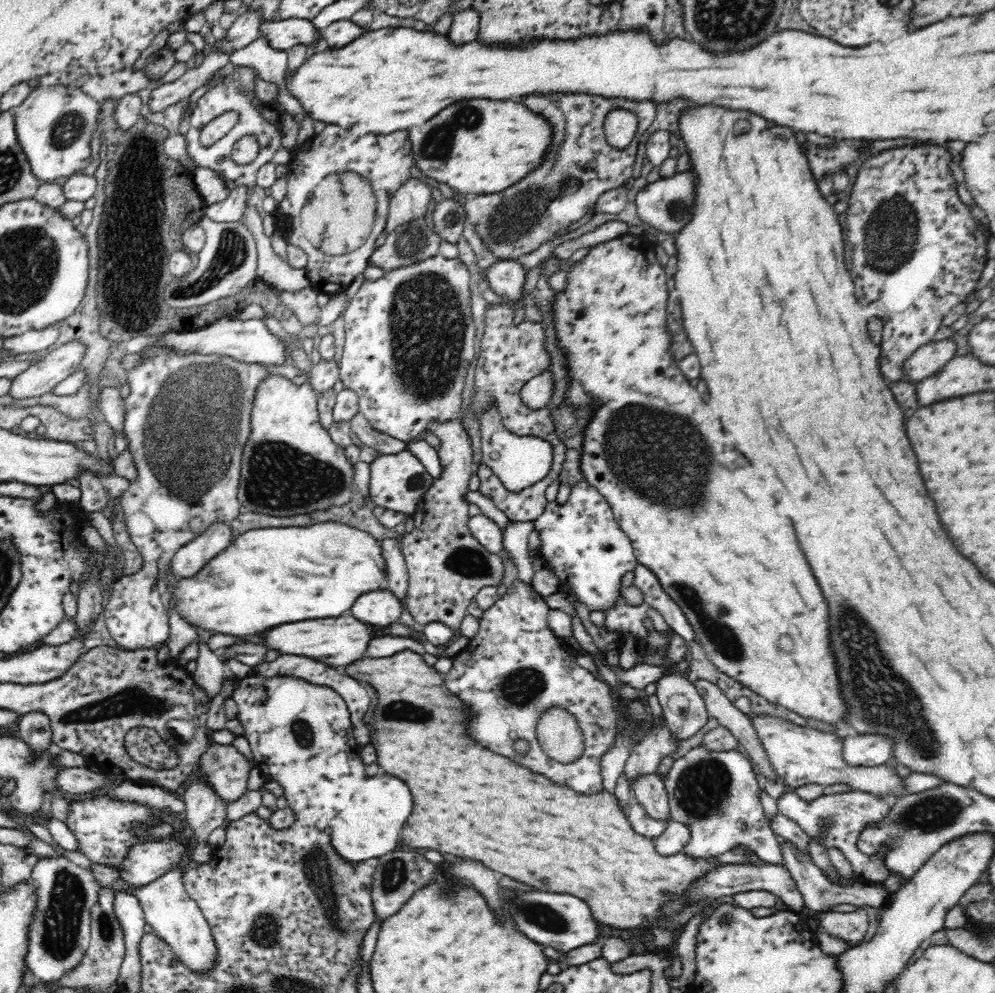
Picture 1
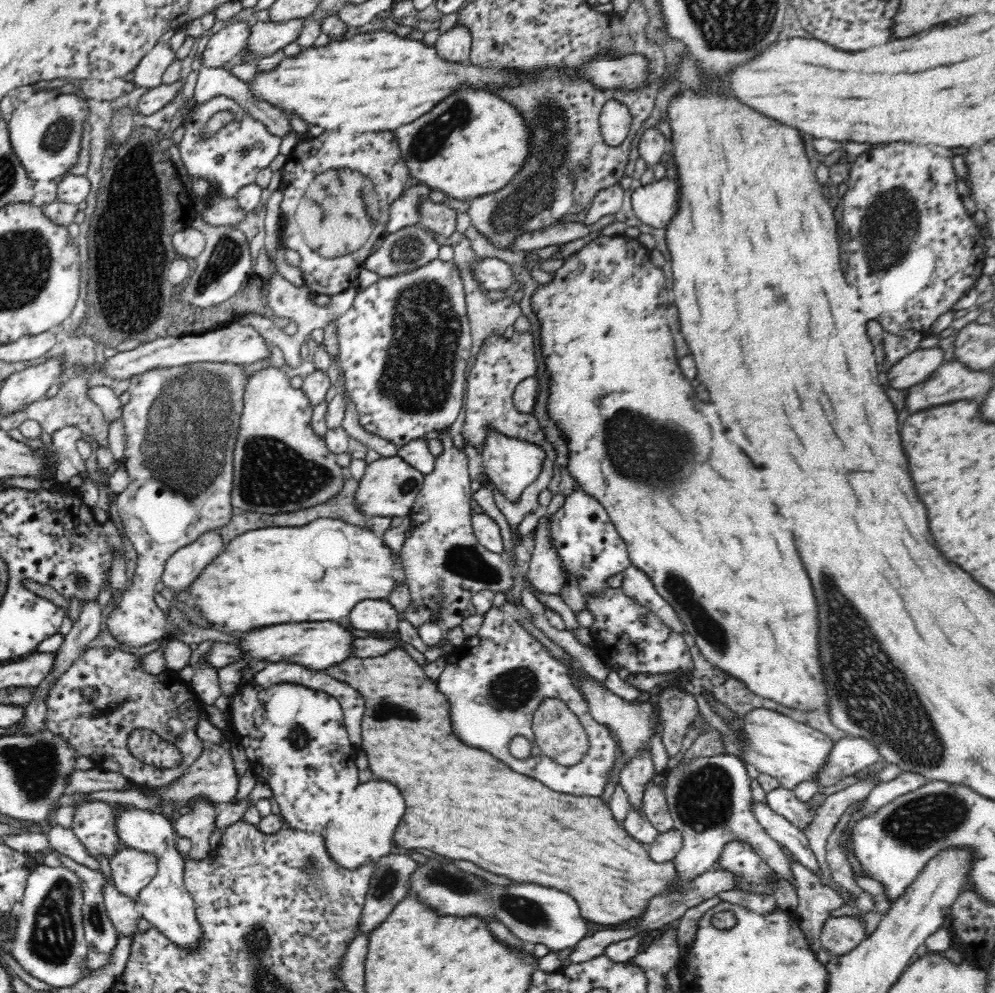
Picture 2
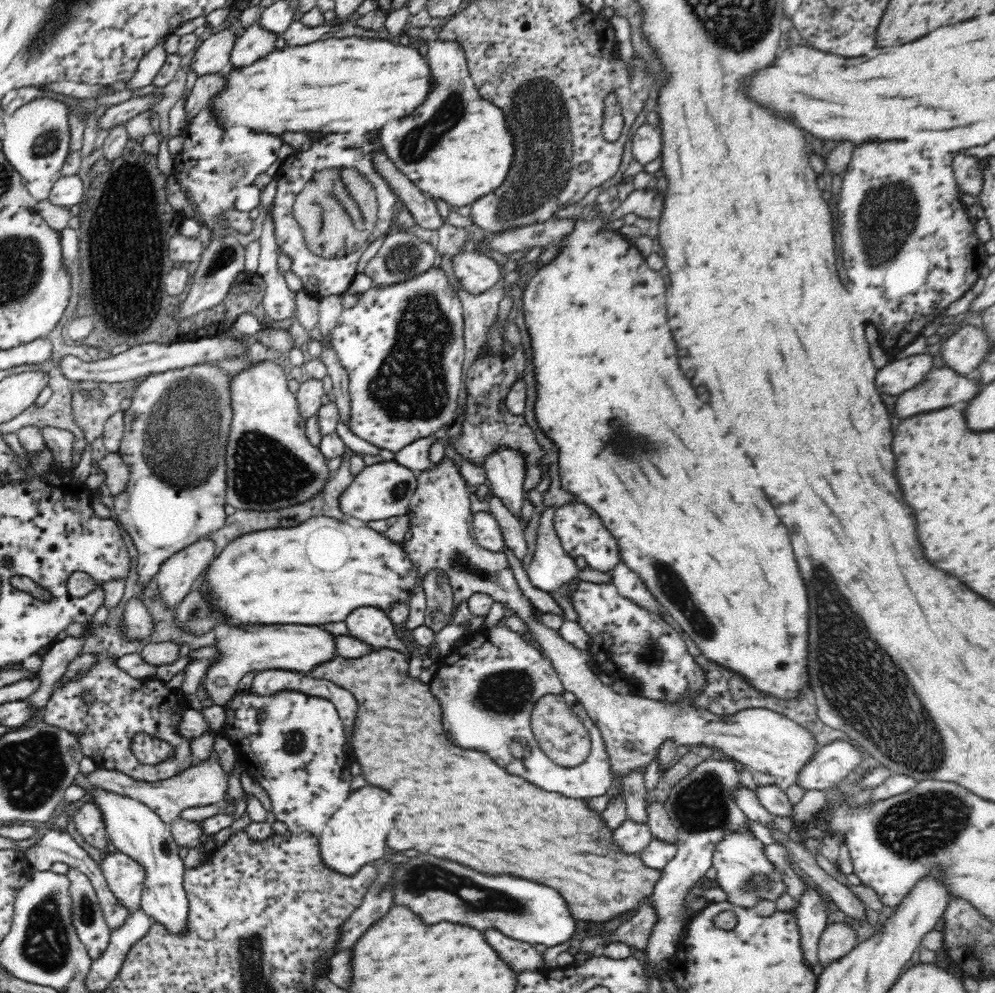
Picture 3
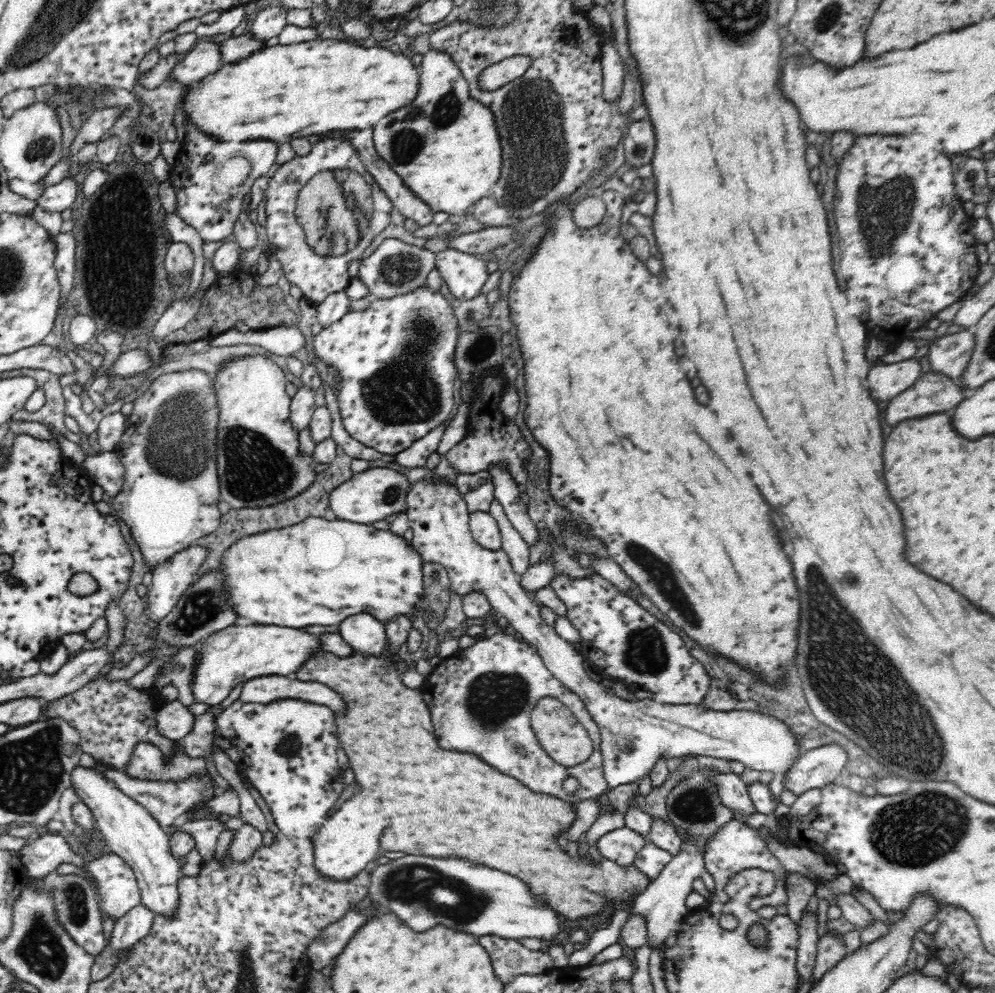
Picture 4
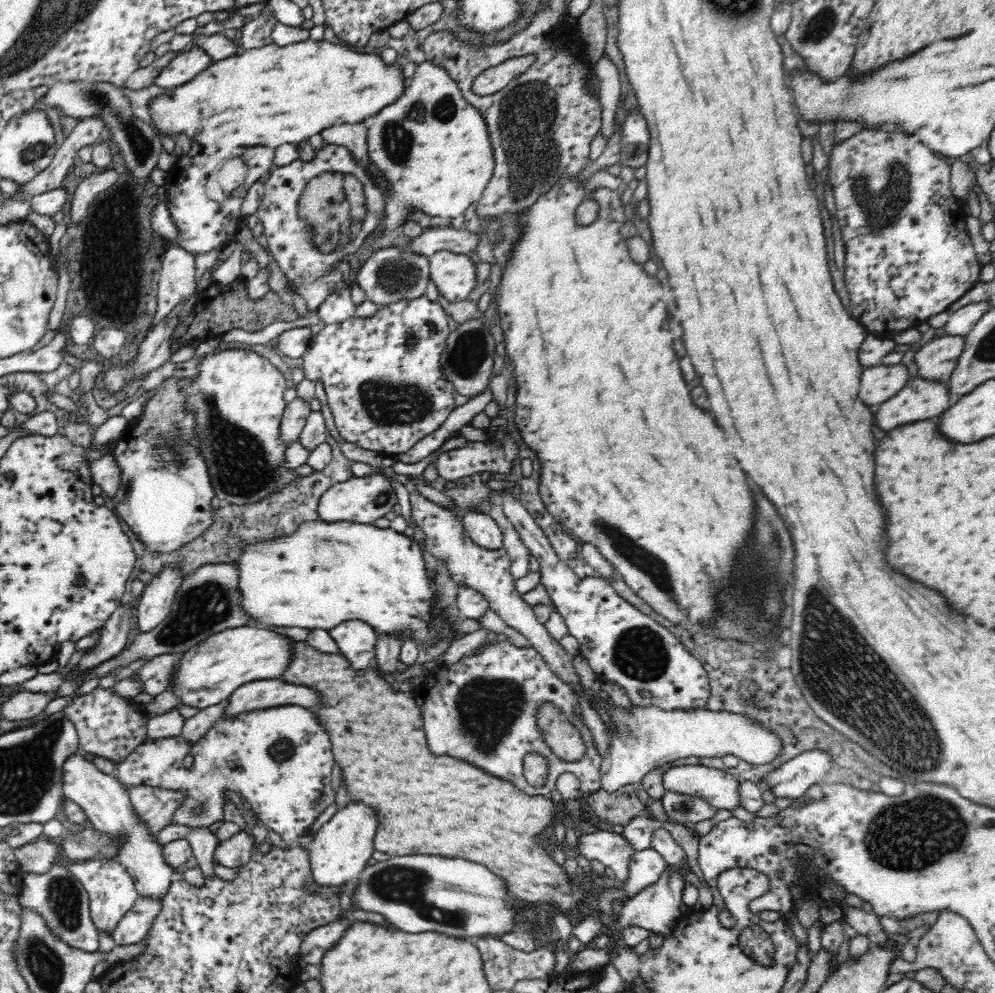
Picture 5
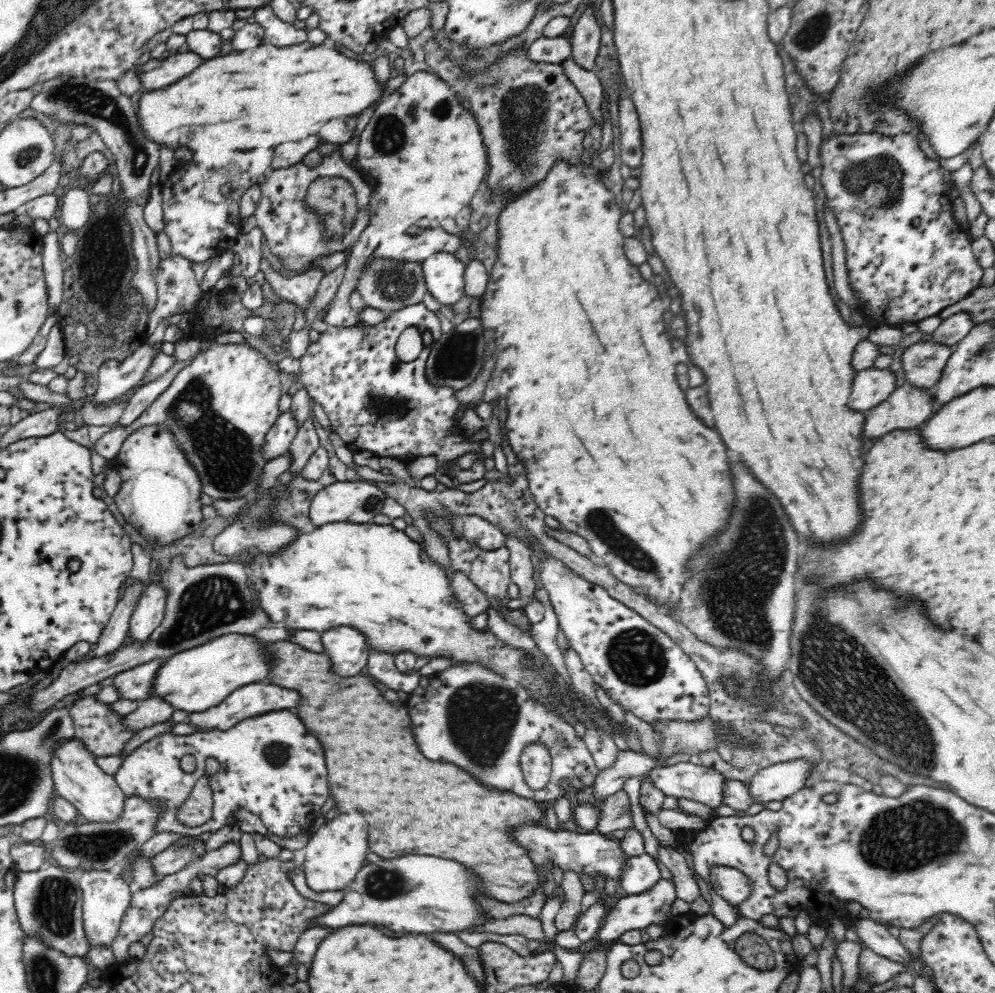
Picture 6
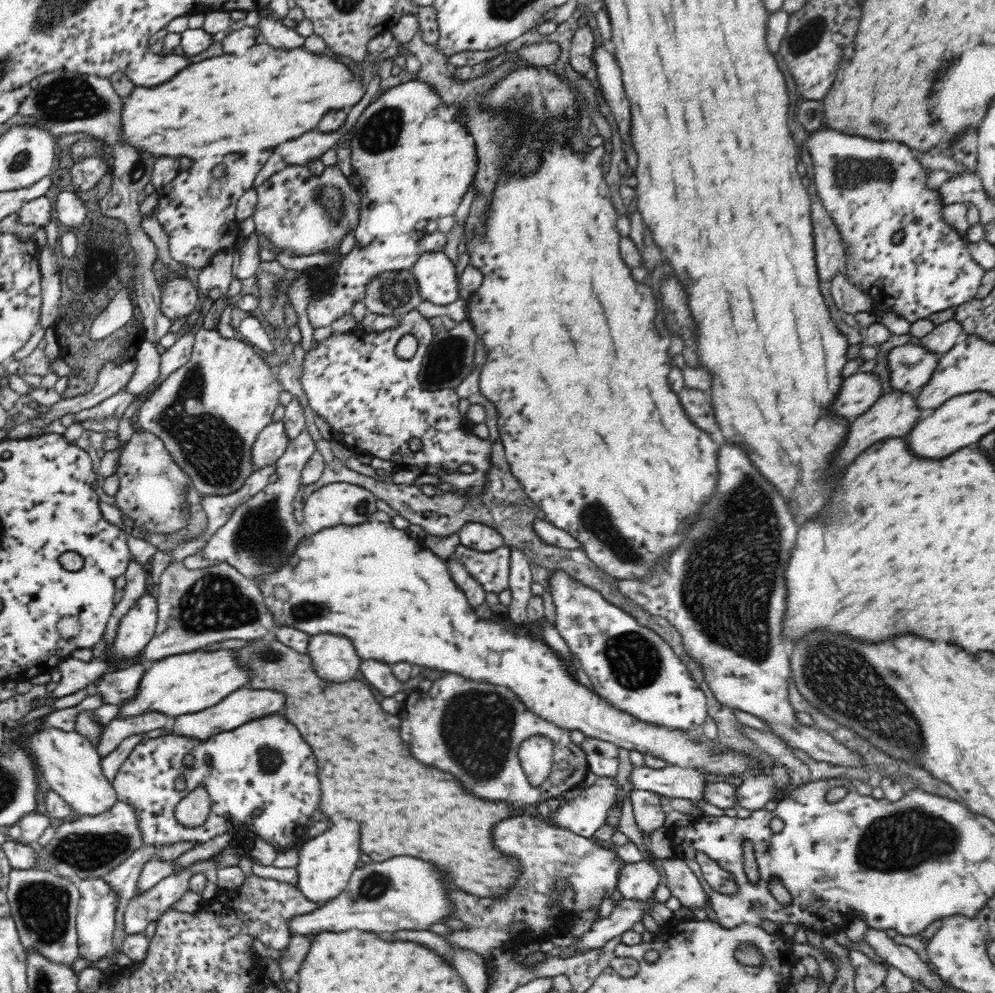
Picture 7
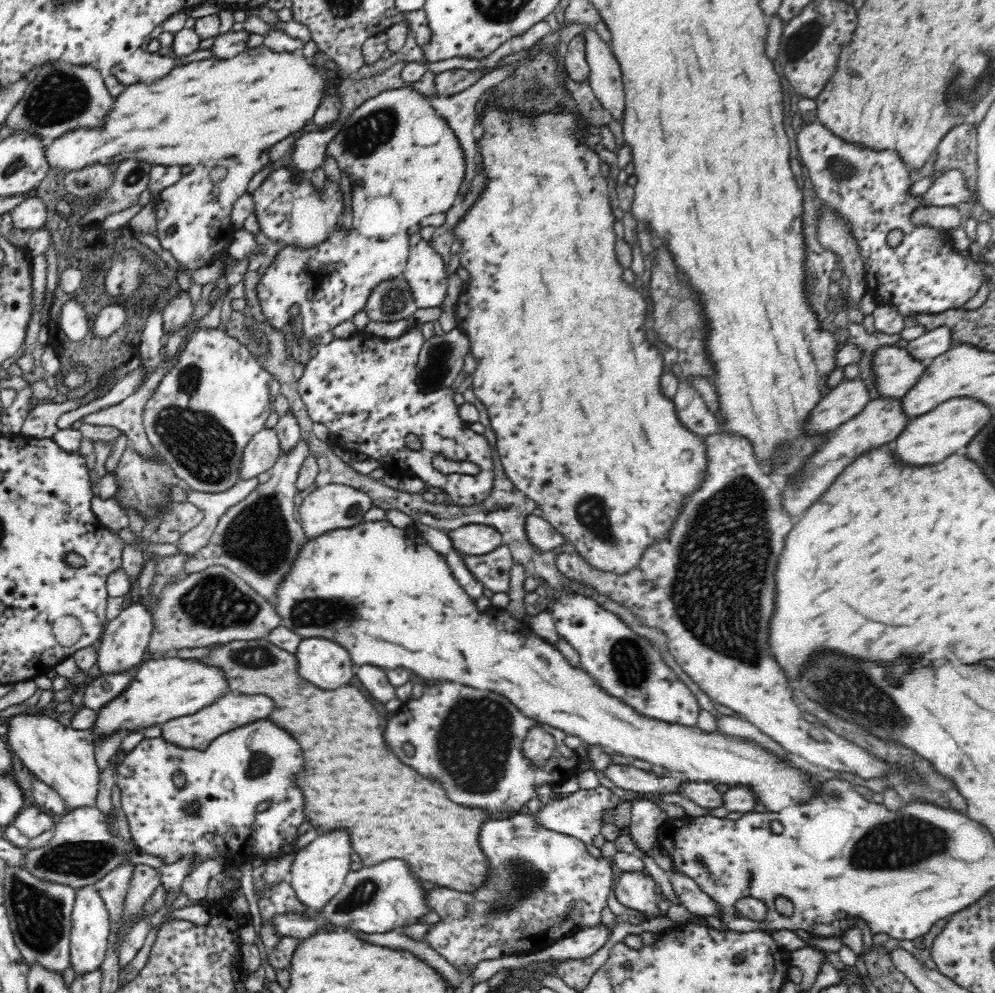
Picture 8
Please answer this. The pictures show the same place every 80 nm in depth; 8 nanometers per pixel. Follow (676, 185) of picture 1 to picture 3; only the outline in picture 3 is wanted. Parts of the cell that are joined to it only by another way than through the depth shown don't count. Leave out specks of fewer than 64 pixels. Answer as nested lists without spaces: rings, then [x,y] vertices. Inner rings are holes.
[[[634,189],[624,201],[620,202],[618,208],[612,212],[610,219],[613,221],[633,212],[640,217],[658,220],[661,204],[664,204],[664,195],[658,194],[655,190],[645,192],[644,189]]]

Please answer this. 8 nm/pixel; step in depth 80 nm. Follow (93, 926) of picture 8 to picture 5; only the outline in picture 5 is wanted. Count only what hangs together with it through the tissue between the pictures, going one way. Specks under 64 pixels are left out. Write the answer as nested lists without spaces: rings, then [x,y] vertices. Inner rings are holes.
[[[91,860],[81,863],[66,863],[66,866],[88,891],[88,909],[90,909],[90,917],[97,933],[106,932],[112,937],[114,930],[118,928],[118,923],[121,922],[138,898],[139,892],[134,886],[132,877],[128,875],[128,871],[118,860]]]

